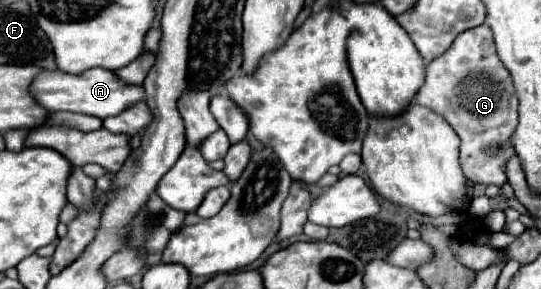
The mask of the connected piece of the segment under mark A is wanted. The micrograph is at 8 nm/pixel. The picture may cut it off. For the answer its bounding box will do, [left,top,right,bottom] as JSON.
[32,68,144,120]

